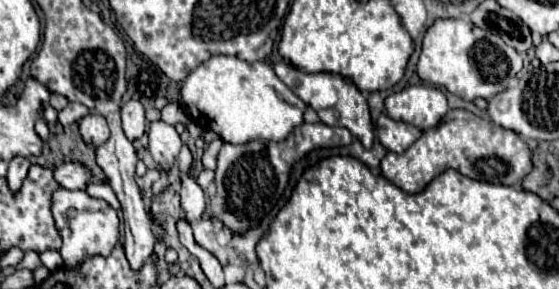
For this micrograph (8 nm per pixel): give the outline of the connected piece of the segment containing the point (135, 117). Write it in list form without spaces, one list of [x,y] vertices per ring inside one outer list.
[[[127,101],[121,107],[121,119],[123,119],[123,133],[129,141],[135,141],[145,133],[145,109],[139,101]]]

